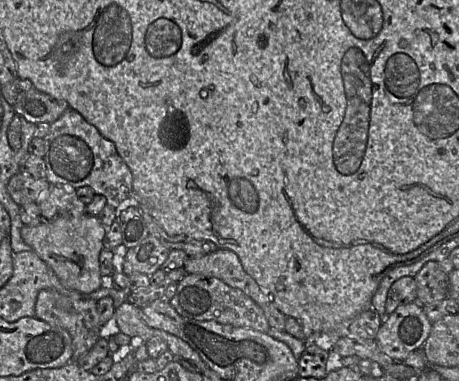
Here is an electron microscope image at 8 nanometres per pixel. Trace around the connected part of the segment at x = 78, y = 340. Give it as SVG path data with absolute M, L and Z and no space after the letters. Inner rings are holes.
M53 289L41 290L35 304L35 317L51 326L66 330L70 334L73 351L71 361L73 362L77 362L101 337L102 326L97 310L97 301L91 298L73 299Z

